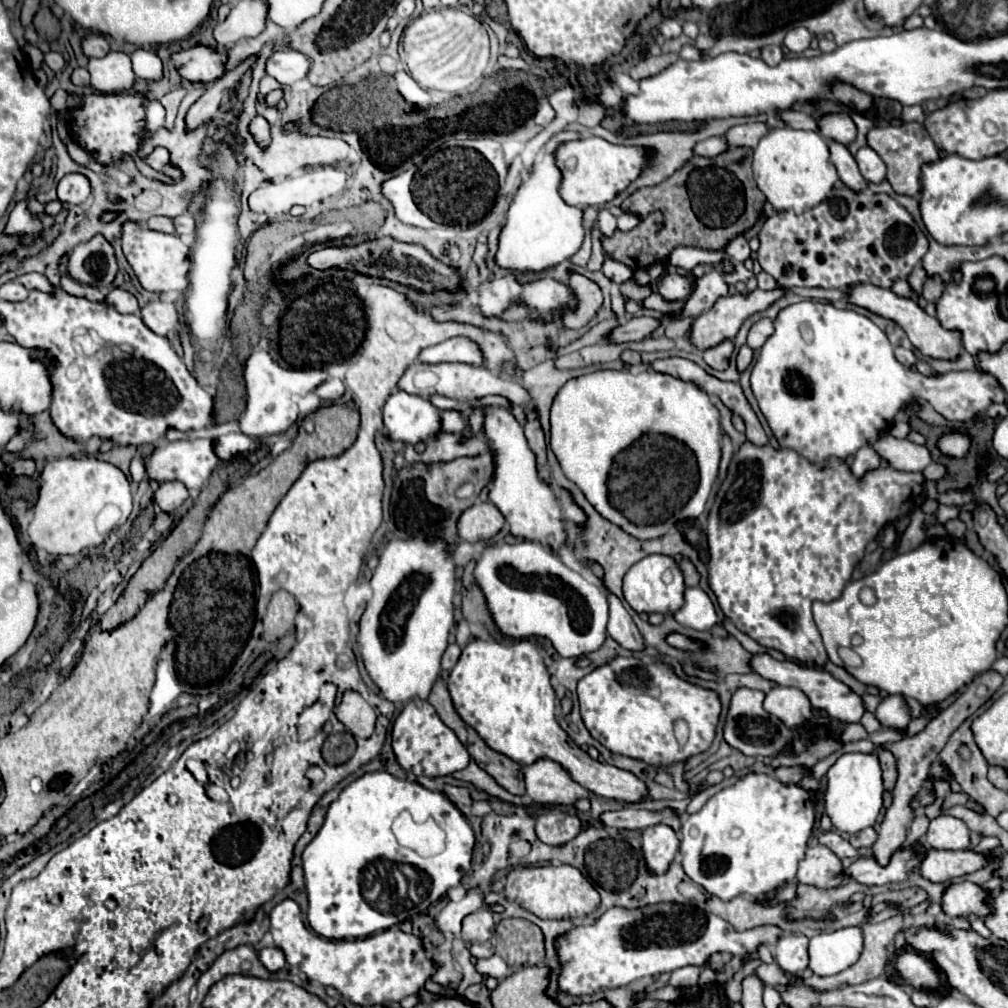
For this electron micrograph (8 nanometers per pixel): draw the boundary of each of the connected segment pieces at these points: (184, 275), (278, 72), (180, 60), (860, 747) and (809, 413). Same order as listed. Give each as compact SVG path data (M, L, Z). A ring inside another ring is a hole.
M124 223L122 251L132 271L136 273L140 285L146 291L154 291L154 293L186 291L188 287L188 245L184 245L176 235L150 231L142 223Z
M280 49L276 51L266 65L266 73L278 79L284 85L292 85L308 77L310 59L296 49Z
M196 45L192 49L174 53L172 63L180 71L180 75L186 77L188 81L214 83L220 75L224 75L226 55L216 51L216 49Z
M862 739L862 741L854 741L854 743L846 743L842 747L846 753L850 751L860 751L860 753L872 753L874 751L874 743L870 739Z
M814 301L794 303L778 313L774 319L774 333L760 347L752 367L750 385L778 445L794 449L814 463L822 463L828 457L848 459L860 447L874 443L886 433L894 415L910 397L926 399L948 421L970 421L974 415L986 411L992 403L1002 403L1006 397L998 379L980 369L952 371L938 377L924 377L922 373L908 369L896 361L888 337L868 317Z

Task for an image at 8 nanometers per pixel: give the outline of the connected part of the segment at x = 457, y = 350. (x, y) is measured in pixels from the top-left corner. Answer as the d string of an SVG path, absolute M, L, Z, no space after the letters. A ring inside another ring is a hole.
M452 337L452 339L444 341L444 343L422 349L422 353L418 355L418 361L428 363L428 365L438 365L438 363L482 365L482 353L470 339Z

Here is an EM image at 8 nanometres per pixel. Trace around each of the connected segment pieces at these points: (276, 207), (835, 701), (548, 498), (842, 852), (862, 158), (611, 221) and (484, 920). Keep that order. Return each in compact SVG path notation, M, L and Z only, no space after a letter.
M326 165L326 167L314 167L312 171L300 175L300 177L292 177L292 179L286 179L286 181L280 181L280 183L266 183L264 187L256 189L250 199L248 199L248 205L252 211L256 213L266 213L268 217L276 217L276 215L284 215L290 211L292 205L312 205L316 201L322 201L330 195L338 195L340 189L344 187L346 179L344 175L334 169L332 165Z
M754 653L750 659L750 667L754 673L762 675L764 679L770 679L778 685L784 687L796 687L800 689L812 703L812 707L816 711L824 711L830 719L838 719L842 723L858 723L862 713L864 713L864 705L860 695L856 695L854 691L850 691L844 683L840 683L838 679L834 679L830 673L826 673L824 669L810 669L810 667L800 667L792 661L776 661L772 659L768 653Z
M502 407L484 409L484 431L490 439L490 451L494 453L496 471L490 485L490 501L502 511L514 537L540 541L550 551L558 551L566 543L566 521L584 523L582 509L572 501L564 489L554 489L544 483L536 471L536 455L530 451L524 437L524 429L514 415Z
M836 831L822 833L822 835L818 837L818 843L826 845L826 847L828 847L830 851L834 851L840 859L844 859L844 857L856 857L856 855L858 855L858 851L848 843L848 839L842 837L842 835L836 833Z
M862 147L856 155L854 155L856 163L858 163L858 169L862 173L862 177L870 183L880 183L884 181L886 177L886 165L884 161L880 159L880 155L870 149L870 147Z
M604 207L598 209L596 223L598 223L598 229L602 231L602 235L606 235L606 237L616 231L616 217L608 209L604 209Z
M480 909L464 917L462 939L466 943L486 943L494 937L494 929L496 929L496 923L492 919L492 913L486 909Z

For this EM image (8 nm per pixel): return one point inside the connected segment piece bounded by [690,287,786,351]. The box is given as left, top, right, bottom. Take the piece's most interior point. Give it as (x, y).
(721, 322)

